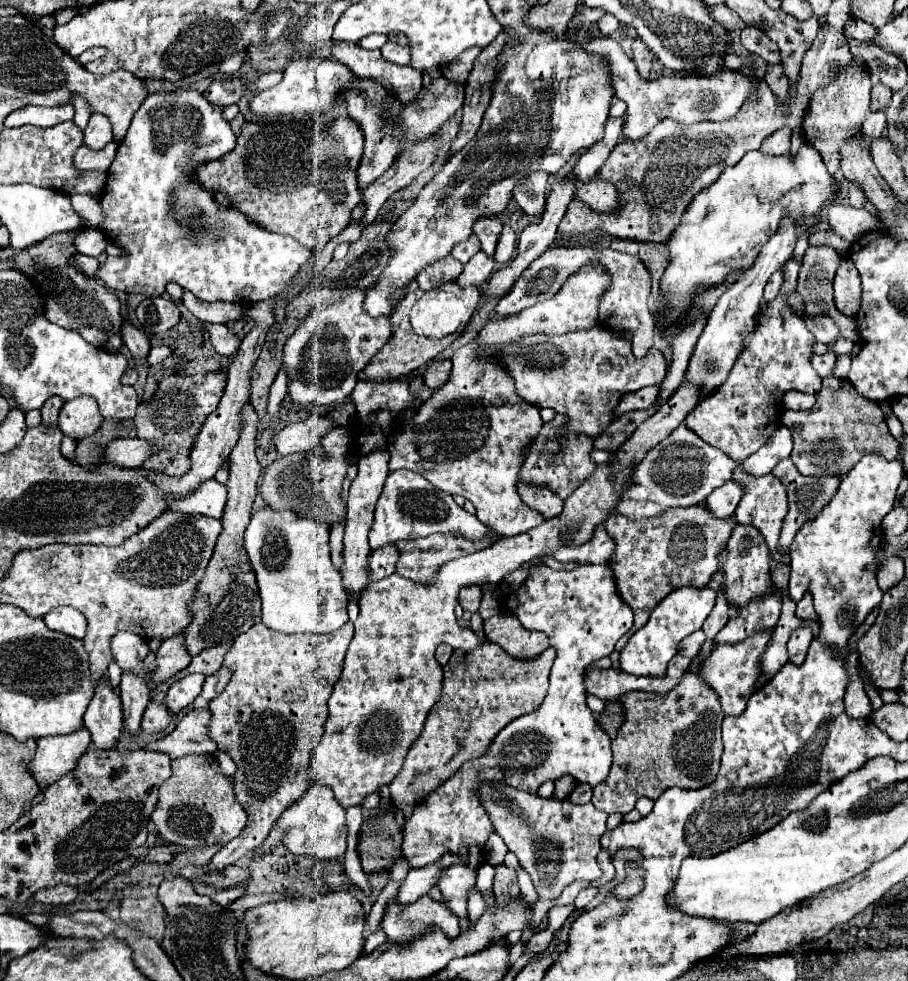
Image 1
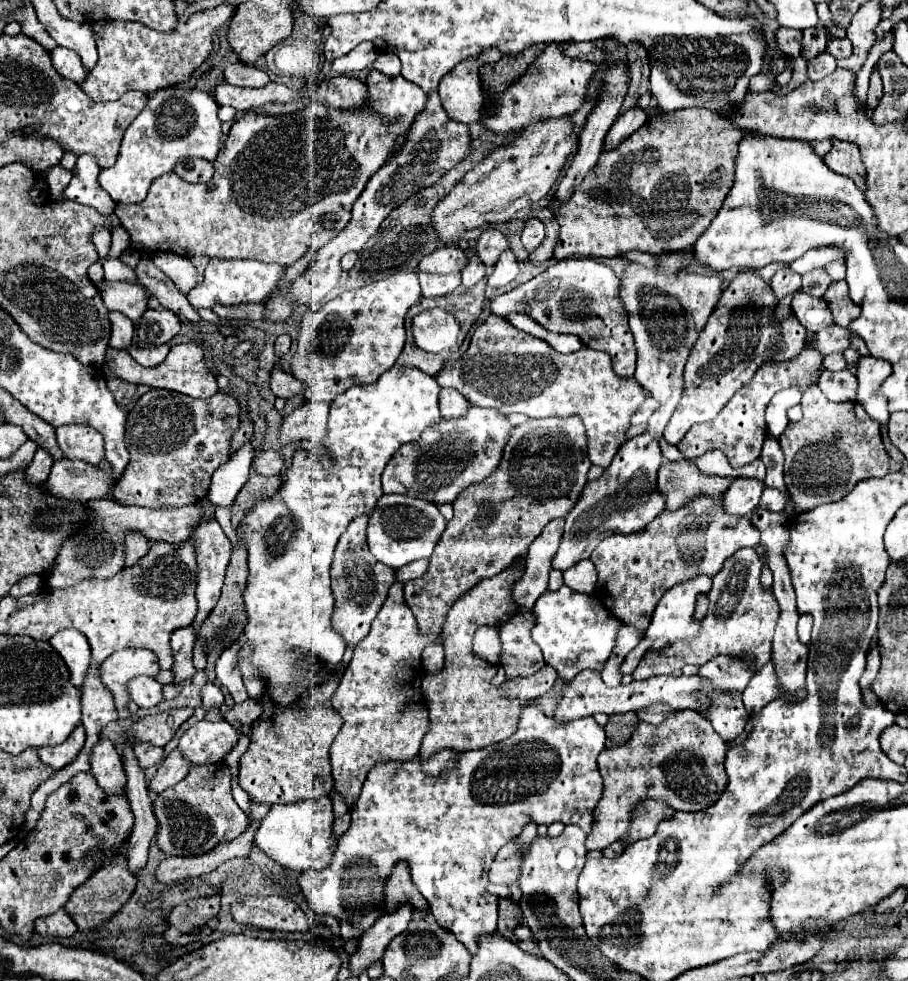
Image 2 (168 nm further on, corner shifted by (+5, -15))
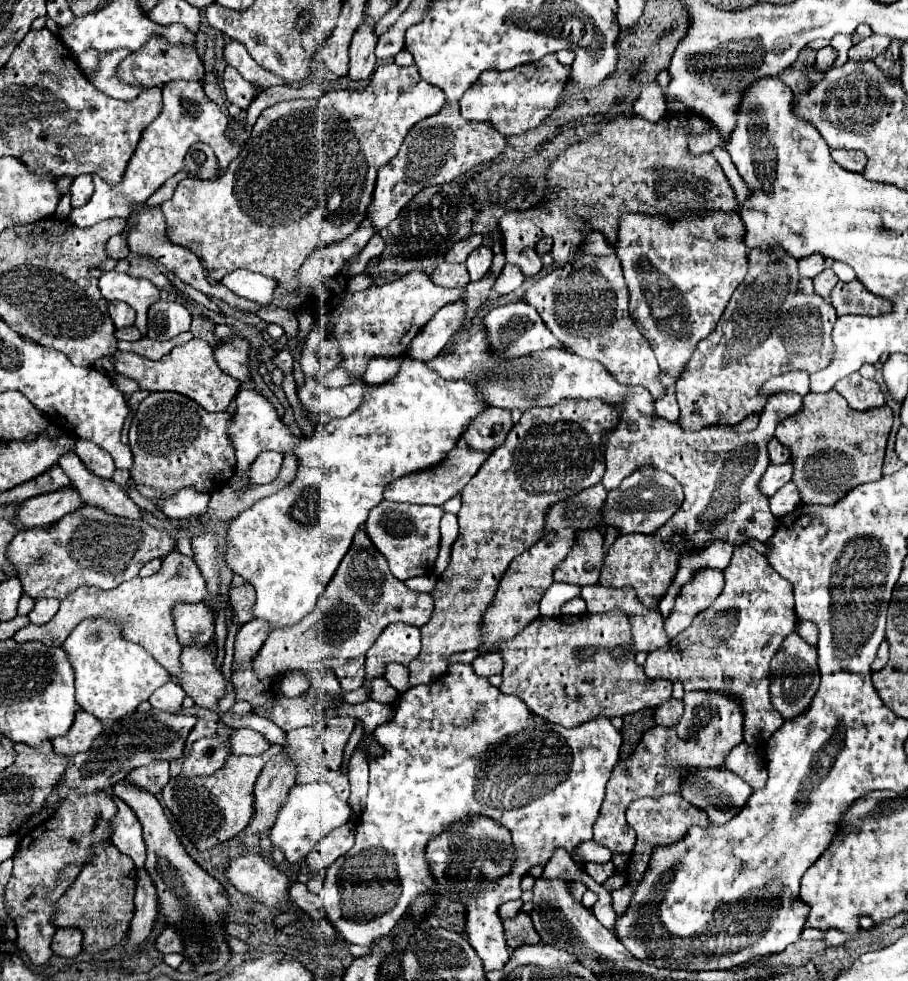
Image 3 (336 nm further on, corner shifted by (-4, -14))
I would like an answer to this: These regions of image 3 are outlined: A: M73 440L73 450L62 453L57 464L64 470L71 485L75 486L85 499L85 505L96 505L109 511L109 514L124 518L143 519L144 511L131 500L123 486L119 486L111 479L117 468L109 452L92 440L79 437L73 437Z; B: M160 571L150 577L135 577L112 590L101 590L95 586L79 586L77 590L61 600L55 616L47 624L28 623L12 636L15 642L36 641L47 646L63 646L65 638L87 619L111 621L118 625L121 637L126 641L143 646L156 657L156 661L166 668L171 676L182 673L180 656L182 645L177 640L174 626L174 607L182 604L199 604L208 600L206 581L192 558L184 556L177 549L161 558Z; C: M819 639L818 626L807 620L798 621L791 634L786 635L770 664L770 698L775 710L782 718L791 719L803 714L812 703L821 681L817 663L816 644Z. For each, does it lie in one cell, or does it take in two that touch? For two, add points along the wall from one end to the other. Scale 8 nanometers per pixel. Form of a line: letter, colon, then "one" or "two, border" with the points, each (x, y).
A: two, border (71, 450), (92, 472), (110, 479)
B: one
C: two, border (794, 629), (805, 639), (815, 646)

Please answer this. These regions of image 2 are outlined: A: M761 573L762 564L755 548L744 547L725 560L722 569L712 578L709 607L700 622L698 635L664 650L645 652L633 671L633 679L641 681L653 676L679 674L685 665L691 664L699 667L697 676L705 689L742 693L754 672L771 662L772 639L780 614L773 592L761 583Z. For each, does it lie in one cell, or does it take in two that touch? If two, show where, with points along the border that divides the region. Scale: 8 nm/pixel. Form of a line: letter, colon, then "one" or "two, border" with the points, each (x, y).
A: two, border (699, 667), (714, 656), (726, 655), (740, 658), (753, 672)

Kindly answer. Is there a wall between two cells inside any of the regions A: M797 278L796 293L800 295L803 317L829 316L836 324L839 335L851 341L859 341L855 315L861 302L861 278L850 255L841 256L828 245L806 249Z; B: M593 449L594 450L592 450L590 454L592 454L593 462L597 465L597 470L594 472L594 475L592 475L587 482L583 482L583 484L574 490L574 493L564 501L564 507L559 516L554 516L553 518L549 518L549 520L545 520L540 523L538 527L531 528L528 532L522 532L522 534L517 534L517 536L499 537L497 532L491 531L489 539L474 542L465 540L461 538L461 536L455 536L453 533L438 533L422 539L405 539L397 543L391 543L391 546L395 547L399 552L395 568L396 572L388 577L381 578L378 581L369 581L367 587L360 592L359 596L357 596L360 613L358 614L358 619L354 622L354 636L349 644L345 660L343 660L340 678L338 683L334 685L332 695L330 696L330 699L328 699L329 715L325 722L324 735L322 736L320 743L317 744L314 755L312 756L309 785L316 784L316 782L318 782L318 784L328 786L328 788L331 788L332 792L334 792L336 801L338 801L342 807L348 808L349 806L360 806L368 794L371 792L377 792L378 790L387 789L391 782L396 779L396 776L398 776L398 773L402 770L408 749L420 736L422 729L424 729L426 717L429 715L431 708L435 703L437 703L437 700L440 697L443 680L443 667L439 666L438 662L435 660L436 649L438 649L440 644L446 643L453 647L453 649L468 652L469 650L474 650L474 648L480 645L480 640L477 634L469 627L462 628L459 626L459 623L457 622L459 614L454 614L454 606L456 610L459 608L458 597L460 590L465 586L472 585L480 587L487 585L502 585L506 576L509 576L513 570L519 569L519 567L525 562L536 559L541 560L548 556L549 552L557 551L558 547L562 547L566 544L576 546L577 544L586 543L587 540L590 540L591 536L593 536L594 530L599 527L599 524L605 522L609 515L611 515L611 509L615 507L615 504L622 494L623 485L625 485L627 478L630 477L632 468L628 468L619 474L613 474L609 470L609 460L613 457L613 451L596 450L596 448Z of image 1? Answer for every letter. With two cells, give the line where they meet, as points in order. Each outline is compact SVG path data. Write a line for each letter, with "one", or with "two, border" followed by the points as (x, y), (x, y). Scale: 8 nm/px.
A: two, border (842, 256), (832, 280), (832, 297), (835, 307), (853, 318)
B: two, border (498, 536), (489, 546), (445, 561), (437, 570), (431, 583), (421, 583), (394, 573)

